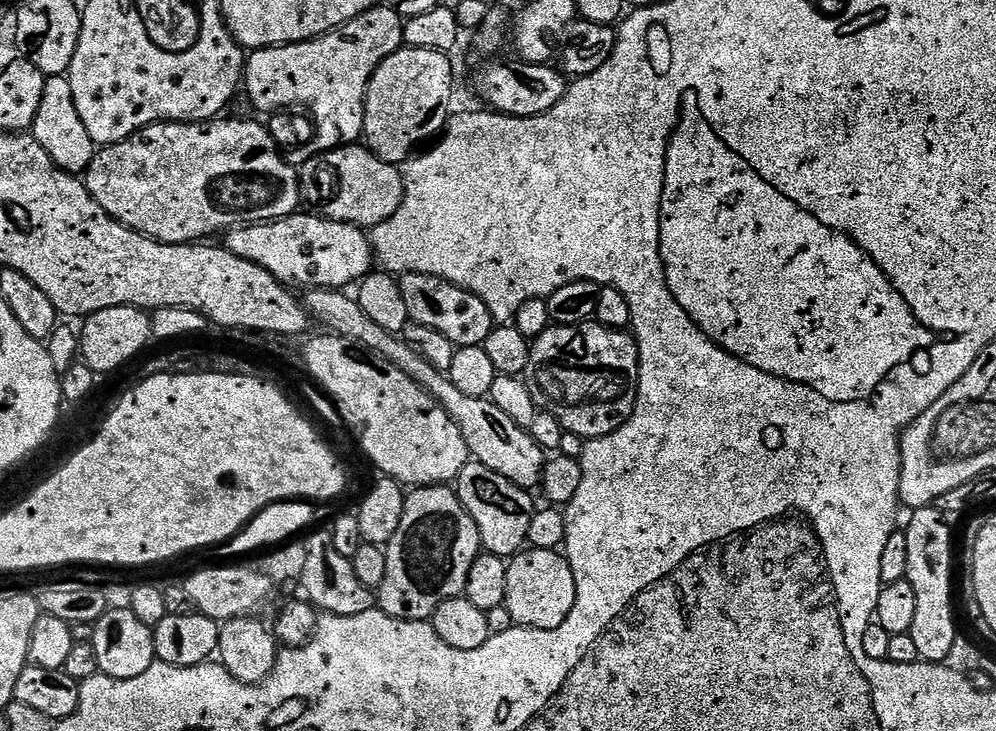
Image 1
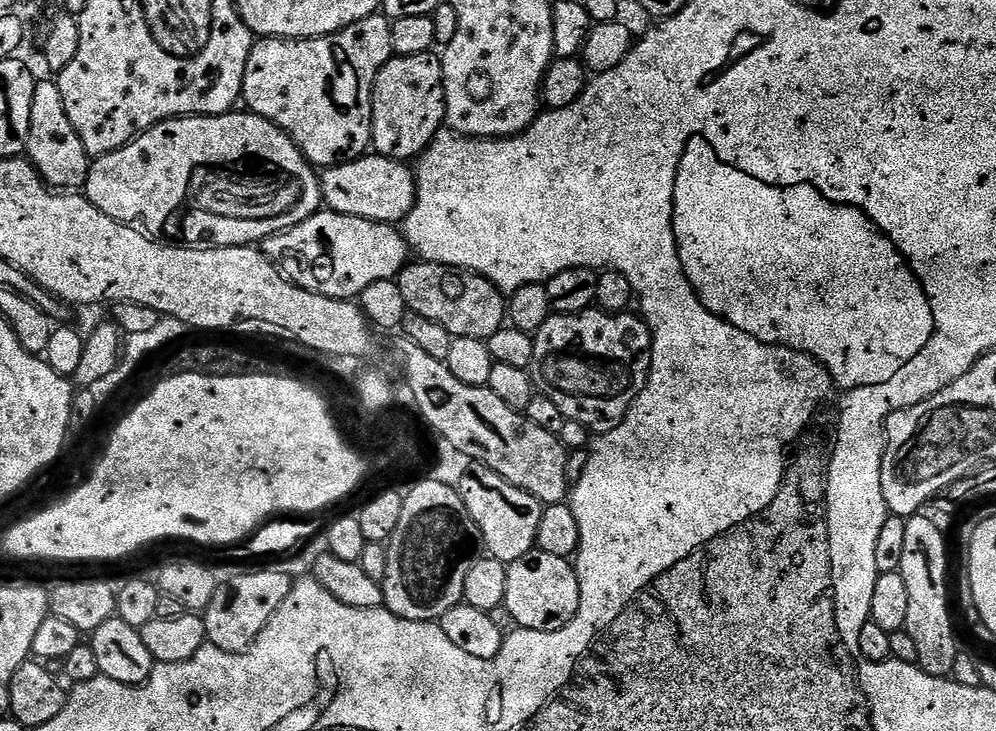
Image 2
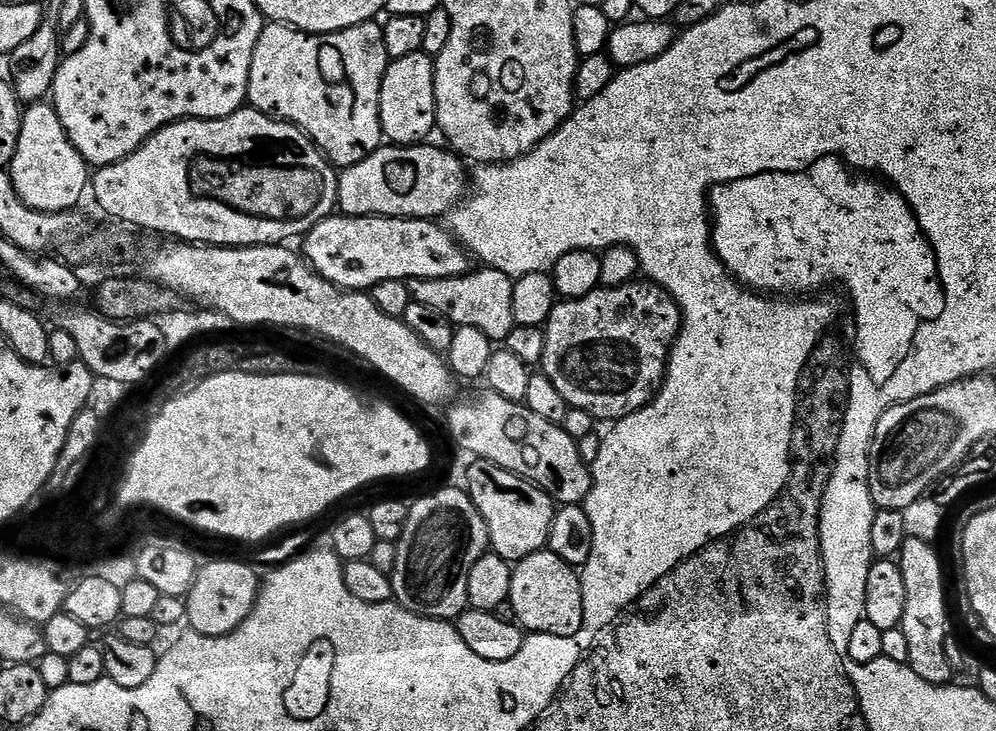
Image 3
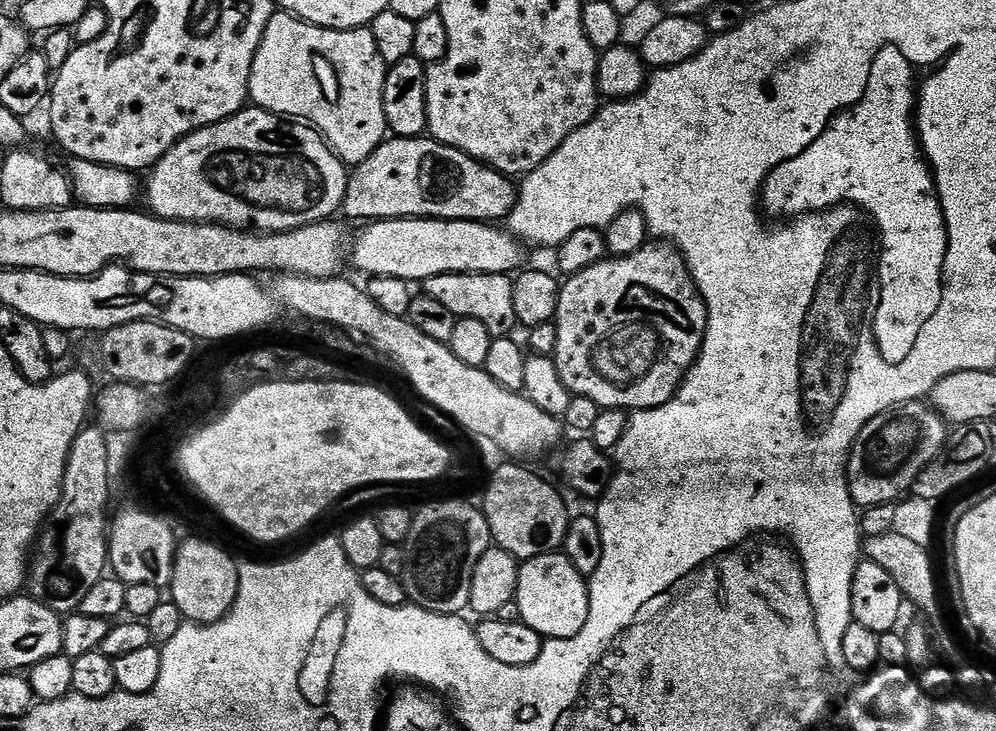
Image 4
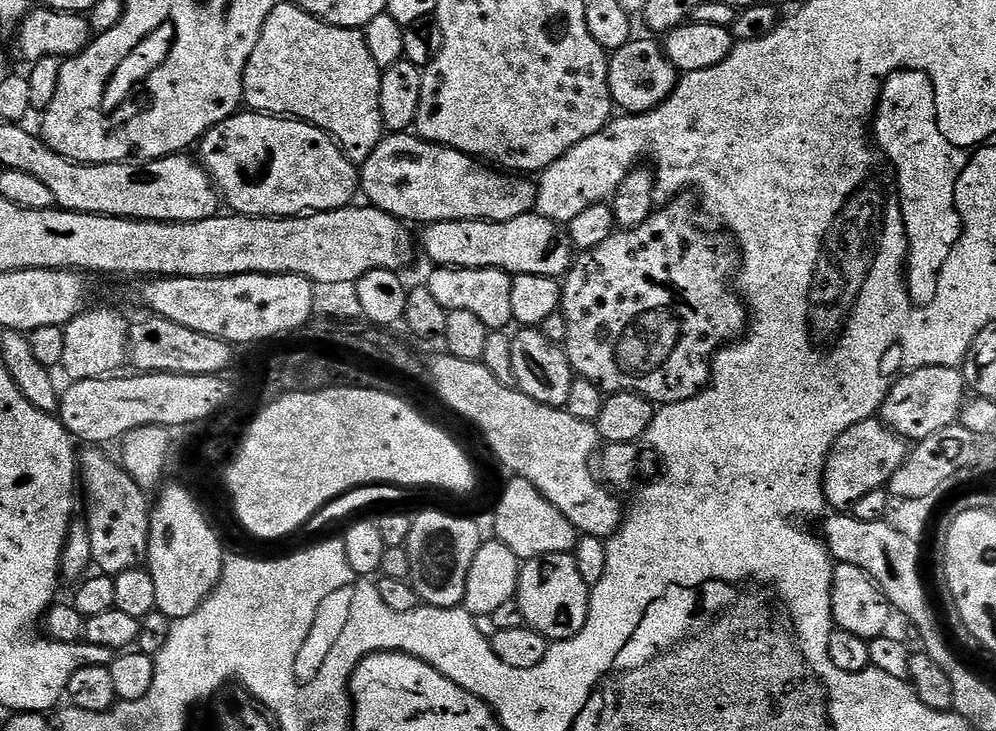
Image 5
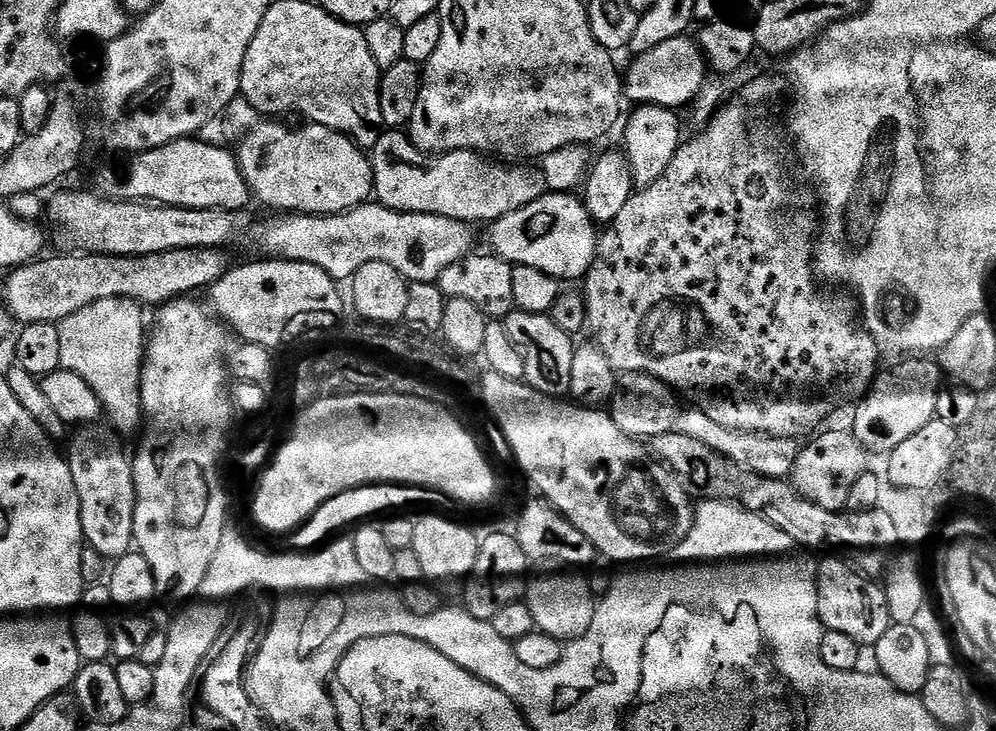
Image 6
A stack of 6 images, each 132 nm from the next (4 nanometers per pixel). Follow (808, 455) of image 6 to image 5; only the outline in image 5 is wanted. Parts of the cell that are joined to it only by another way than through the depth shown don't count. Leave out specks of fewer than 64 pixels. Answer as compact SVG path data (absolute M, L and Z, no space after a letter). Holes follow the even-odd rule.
M879 419L863 420L850 426L850 430L838 438L832 455L828 457L828 464L824 467L824 498L827 507L832 510L851 510L858 498L866 498L870 490L885 487L891 476L903 466L909 451L904 437Z

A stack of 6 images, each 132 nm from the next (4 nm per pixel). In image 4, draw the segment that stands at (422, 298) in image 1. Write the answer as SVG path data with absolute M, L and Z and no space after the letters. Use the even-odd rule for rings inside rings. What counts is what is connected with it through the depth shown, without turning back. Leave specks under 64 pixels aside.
M447 272L423 281L423 291L430 298L442 302L457 318L474 318L490 330L493 338L506 336L517 331L514 314L513 277L508 274L490 274L489 272Z

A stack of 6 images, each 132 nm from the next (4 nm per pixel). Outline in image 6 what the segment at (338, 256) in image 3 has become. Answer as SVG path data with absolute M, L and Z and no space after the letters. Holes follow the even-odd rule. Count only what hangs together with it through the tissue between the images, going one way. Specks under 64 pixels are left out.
M548 192L542 198L530 202L530 206L522 206L514 214L506 214L502 218L491 221L488 240L492 243L491 251L510 265L534 266L542 270L542 274L550 274L554 279L583 281L588 275L590 266L596 257L596 241L598 225L586 210L583 199L571 192Z

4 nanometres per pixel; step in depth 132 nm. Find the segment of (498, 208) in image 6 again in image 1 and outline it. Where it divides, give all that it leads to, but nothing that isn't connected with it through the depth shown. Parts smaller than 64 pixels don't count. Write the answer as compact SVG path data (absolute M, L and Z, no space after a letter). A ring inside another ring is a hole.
M359 143L348 145L347 148L336 148L333 152L322 152L309 155L304 165L299 165L301 201L309 204L313 213L326 217L328 220L341 220L347 224L356 224L359 228L371 230L377 224L386 222L398 210L404 197L404 173L397 165L382 162L367 147Z

